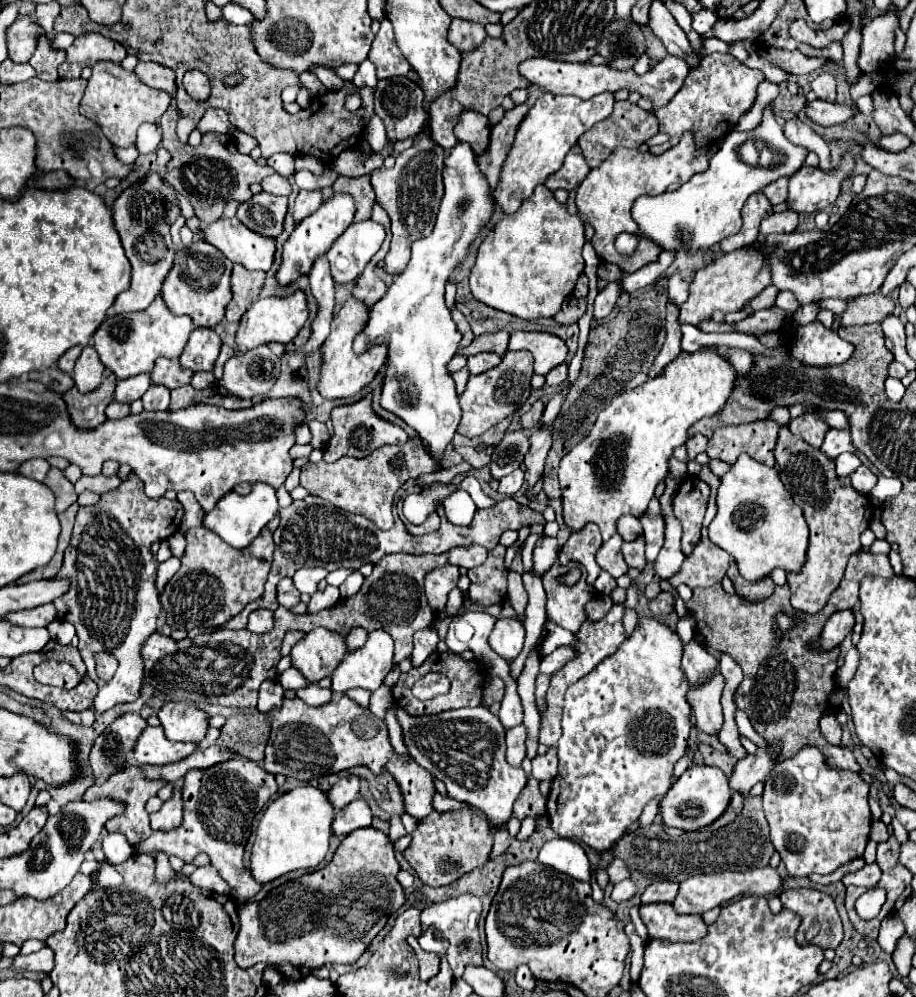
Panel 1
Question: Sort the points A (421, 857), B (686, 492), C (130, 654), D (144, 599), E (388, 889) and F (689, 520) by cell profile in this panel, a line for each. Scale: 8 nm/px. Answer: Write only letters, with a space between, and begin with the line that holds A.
A
B F
C D
E

